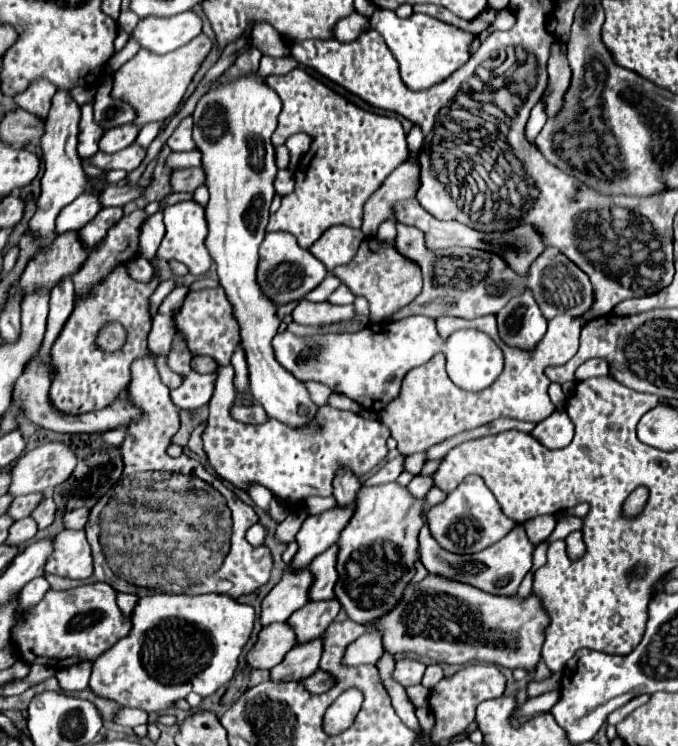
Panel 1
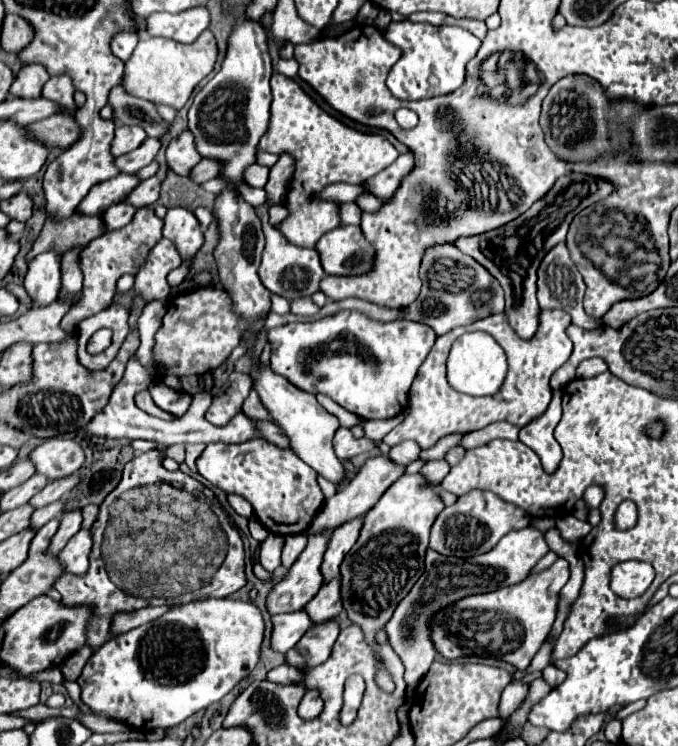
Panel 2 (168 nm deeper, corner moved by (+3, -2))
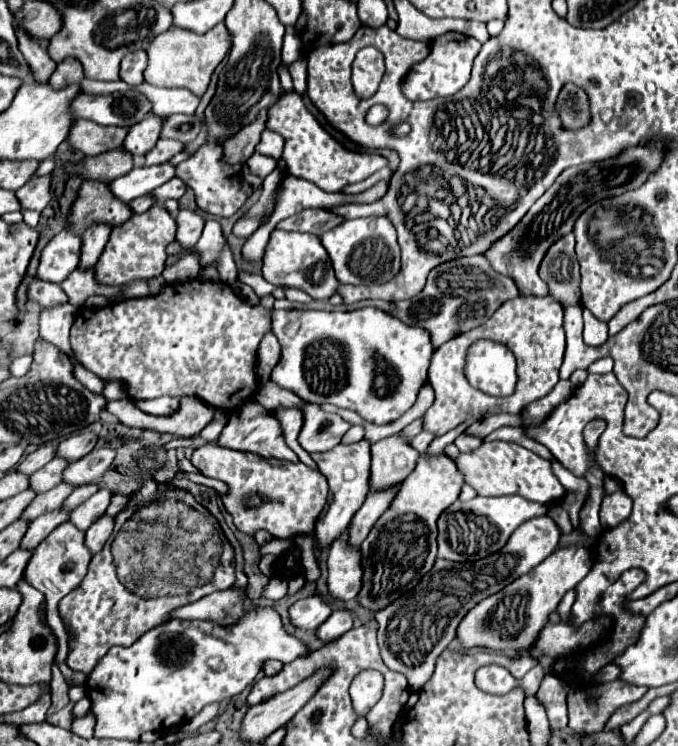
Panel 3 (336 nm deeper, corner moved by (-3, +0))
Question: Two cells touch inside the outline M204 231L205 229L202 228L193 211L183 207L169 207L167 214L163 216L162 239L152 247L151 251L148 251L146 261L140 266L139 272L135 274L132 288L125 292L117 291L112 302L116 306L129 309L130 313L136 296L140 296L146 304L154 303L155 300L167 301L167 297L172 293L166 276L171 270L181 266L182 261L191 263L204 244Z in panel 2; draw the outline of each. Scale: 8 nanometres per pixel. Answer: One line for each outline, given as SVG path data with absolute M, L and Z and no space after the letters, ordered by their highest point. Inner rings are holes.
M169 207L163 216L162 236L174 243L184 262L191 263L202 248L204 231L193 211L186 208Z
M162 237L151 251L148 251L146 261L135 274L132 288L125 292L117 291L112 302L116 306L129 309L130 313L136 296L140 296L146 304L154 303L155 300L167 301L167 297L172 293L166 276L181 265L182 259L174 243Z

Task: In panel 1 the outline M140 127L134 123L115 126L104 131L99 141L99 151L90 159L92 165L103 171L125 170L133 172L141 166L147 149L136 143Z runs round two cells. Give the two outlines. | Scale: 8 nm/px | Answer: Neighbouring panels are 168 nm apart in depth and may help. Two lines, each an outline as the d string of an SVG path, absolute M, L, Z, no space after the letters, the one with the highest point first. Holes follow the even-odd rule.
M134 123L115 126L104 131L98 147L100 152L115 153L124 150L127 146L136 143L140 127Z
M134 143L120 152L106 153L98 151L90 159L90 163L103 171L125 170L125 172L129 173L133 172L135 168L139 168L146 156L147 149Z

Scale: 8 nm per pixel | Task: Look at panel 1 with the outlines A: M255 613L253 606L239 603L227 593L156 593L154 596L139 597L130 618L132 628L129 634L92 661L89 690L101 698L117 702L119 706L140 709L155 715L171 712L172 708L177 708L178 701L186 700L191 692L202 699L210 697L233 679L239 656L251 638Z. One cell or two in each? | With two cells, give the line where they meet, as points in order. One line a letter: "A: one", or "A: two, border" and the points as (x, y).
A: one

